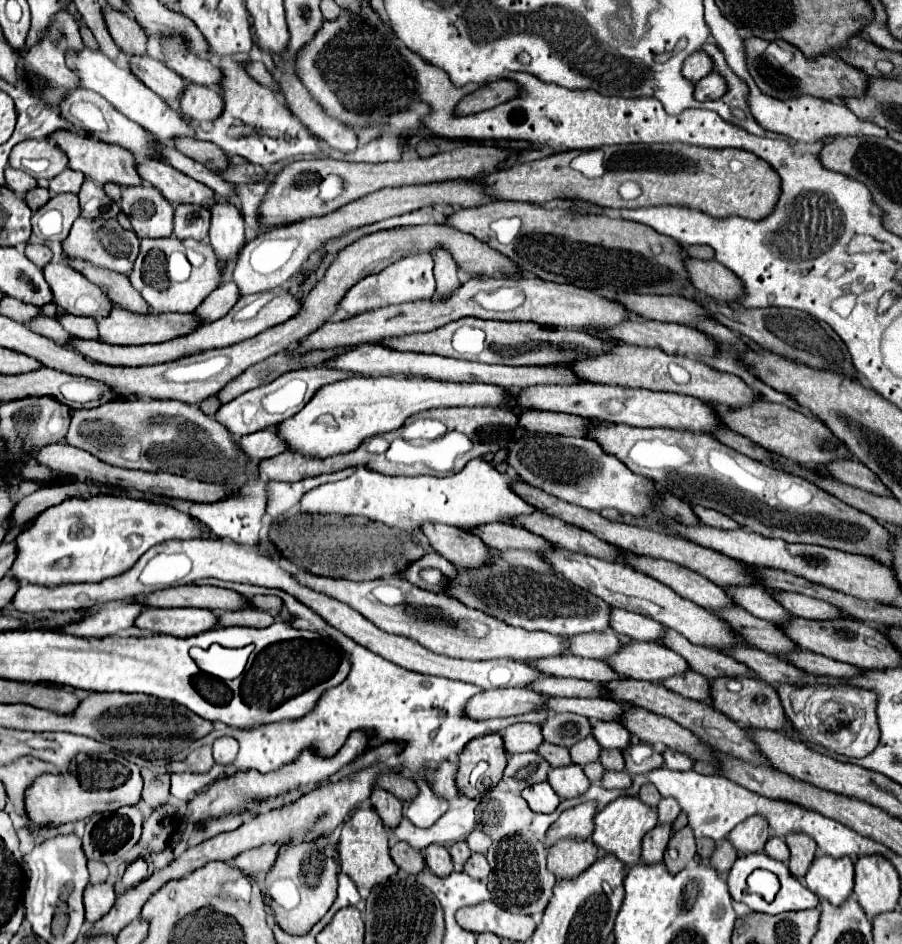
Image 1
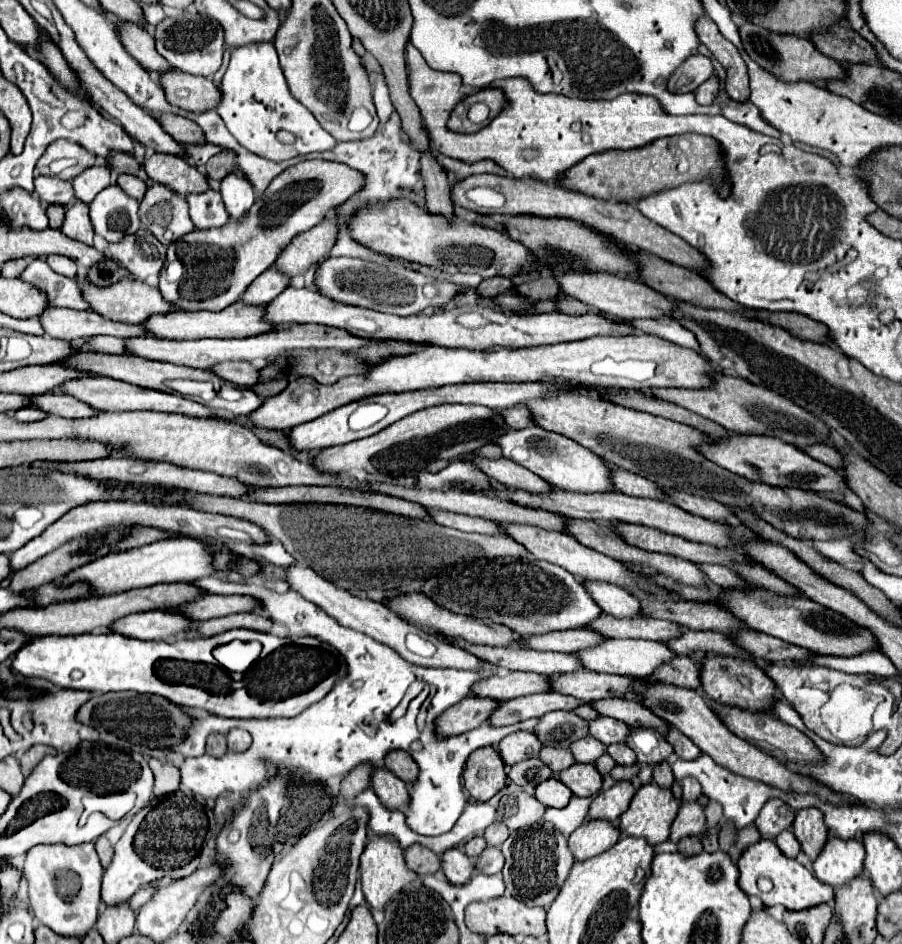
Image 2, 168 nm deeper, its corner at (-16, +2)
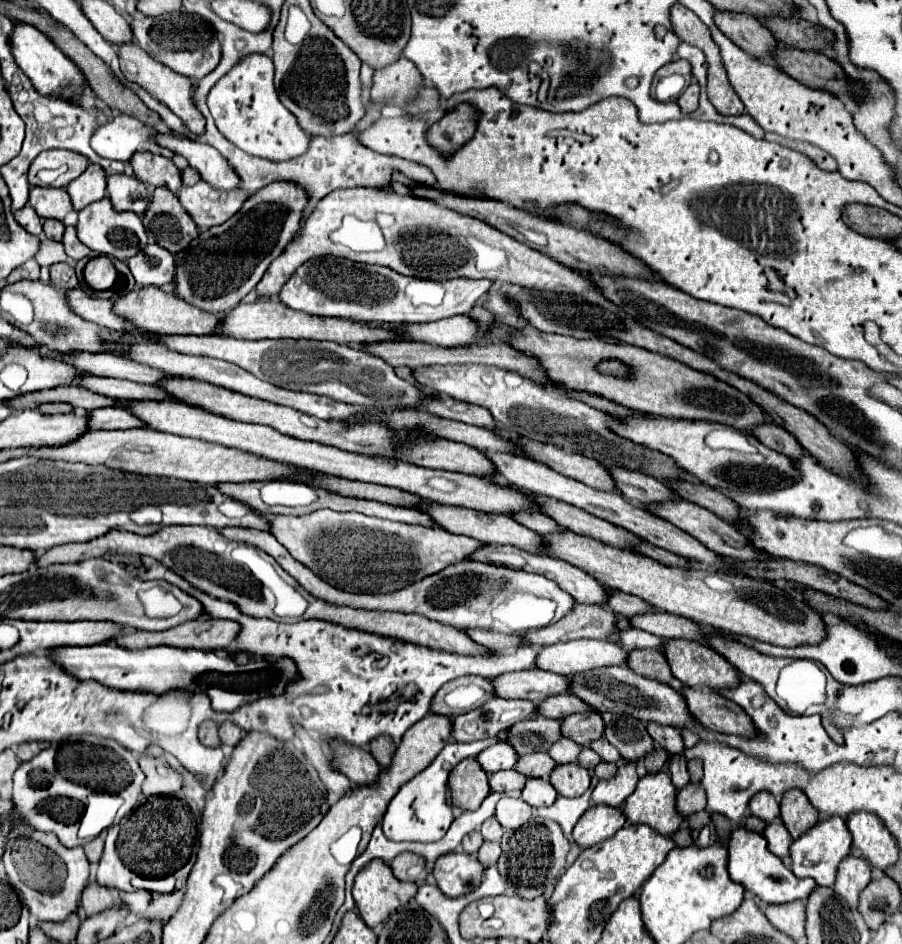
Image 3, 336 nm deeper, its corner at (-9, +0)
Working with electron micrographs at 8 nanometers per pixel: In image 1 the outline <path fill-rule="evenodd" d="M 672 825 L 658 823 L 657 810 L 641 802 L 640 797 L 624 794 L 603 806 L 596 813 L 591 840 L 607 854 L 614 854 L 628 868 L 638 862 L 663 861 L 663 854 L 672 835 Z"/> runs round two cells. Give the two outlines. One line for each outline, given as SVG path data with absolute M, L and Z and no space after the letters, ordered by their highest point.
M624 794L596 813L591 840L607 854L614 854L628 868L641 862L642 839L658 823L657 810L641 802L640 797Z
M657 823L642 839L641 862L655 863L663 861L663 854L672 835L672 825Z

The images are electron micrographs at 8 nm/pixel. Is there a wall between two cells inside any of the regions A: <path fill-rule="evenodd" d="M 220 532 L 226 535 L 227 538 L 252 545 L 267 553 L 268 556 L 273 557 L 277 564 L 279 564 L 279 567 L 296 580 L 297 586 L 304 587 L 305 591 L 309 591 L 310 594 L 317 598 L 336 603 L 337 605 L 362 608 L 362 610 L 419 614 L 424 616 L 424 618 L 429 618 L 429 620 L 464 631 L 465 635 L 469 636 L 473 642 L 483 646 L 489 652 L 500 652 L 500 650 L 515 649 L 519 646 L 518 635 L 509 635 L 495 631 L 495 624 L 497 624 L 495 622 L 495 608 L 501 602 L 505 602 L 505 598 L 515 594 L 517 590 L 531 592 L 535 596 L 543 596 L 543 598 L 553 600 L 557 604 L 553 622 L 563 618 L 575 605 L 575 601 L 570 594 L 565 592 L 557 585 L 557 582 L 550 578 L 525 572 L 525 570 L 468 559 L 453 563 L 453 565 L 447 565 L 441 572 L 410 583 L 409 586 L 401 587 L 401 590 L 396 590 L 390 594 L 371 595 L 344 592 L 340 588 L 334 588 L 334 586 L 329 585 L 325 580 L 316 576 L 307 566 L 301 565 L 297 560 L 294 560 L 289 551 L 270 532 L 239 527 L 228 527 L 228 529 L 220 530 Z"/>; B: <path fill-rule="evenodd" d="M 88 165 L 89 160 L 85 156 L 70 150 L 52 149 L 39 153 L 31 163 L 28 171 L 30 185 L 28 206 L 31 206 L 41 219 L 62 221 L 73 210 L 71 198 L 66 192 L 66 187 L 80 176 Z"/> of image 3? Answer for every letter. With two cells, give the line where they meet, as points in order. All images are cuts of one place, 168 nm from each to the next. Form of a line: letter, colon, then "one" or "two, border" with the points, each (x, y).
A: two, border (463, 630), (469, 627), (480, 627), (494, 631)
B: two, border (30, 187), (39, 185), (65, 189)

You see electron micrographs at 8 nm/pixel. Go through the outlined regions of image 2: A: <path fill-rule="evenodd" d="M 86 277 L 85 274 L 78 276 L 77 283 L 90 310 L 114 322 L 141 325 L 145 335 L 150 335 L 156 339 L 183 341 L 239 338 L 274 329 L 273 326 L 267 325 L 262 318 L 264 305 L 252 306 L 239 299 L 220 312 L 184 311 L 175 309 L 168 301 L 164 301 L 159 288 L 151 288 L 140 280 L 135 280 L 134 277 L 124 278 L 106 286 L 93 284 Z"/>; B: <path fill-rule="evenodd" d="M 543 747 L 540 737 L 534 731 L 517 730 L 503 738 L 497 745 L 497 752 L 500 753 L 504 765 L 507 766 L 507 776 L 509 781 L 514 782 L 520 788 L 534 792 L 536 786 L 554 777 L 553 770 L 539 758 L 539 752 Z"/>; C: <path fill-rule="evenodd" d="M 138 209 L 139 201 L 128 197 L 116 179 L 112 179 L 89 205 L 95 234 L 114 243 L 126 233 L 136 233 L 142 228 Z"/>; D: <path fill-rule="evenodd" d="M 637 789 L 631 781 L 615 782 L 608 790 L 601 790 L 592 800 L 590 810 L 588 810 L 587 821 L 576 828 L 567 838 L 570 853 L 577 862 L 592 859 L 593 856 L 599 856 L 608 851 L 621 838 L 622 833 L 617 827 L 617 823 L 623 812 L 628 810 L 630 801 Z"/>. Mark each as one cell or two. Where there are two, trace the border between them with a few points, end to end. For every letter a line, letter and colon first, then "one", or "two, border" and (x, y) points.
A: two, border (173, 308), (164, 312), (153, 312), (141, 324)
B: two, border (538, 757), (528, 757), (507, 767)
C: one
D: two, border (587, 821), (609, 820), (615, 824)

